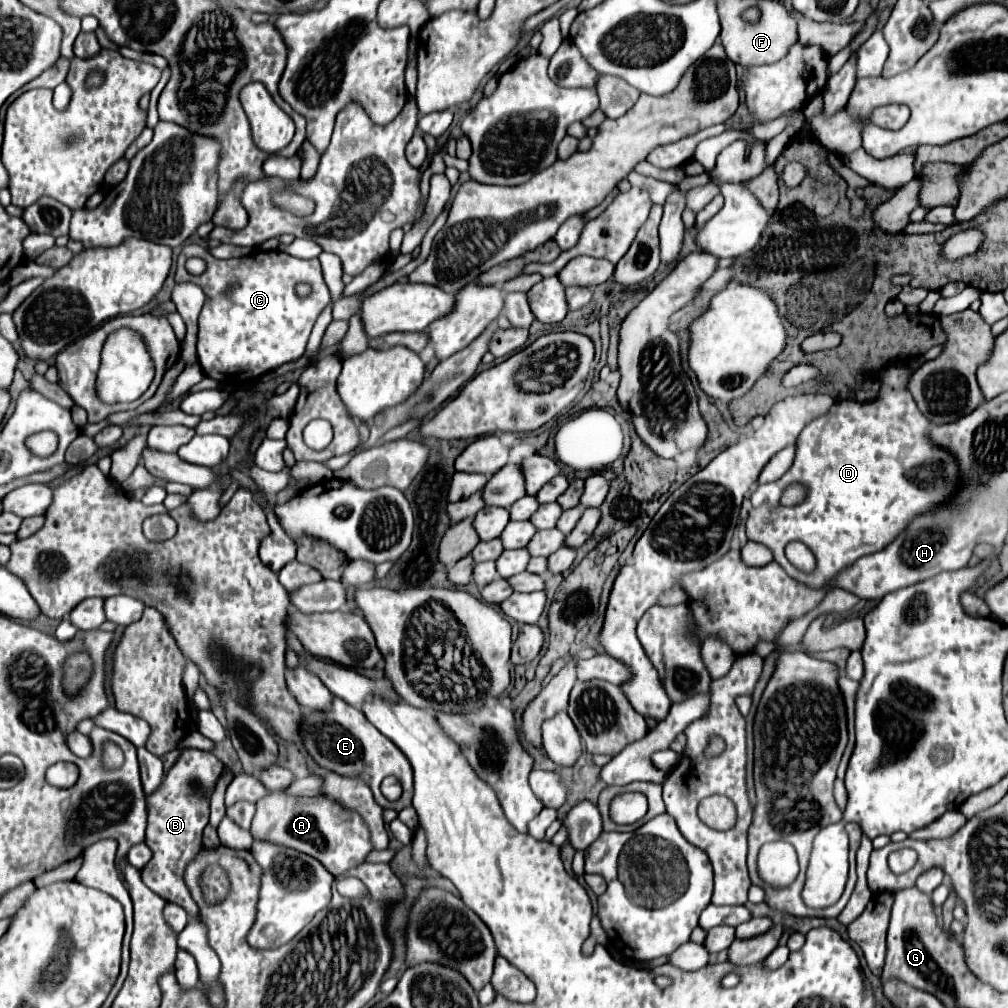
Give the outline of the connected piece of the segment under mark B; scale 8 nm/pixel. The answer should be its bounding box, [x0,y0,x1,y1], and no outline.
[142,748,224,916]

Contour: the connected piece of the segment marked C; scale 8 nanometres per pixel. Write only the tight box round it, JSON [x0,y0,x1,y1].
[175,244,330,382]

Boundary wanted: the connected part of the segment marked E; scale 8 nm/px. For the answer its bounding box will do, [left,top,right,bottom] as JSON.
[302,698,414,812]

